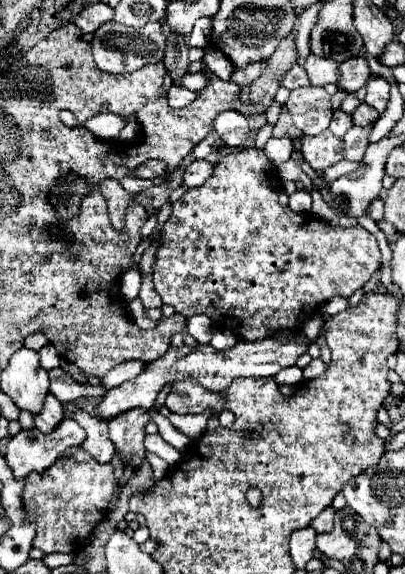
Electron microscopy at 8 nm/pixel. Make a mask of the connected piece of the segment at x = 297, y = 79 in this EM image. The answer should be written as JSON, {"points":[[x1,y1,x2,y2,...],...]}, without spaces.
{"points":[[295,65,293,69,289,69,289,73,281,79,281,87,289,89,289,91,293,91,297,87,305,87,305,85,311,85,311,83,309,83,309,77,301,65]]}

